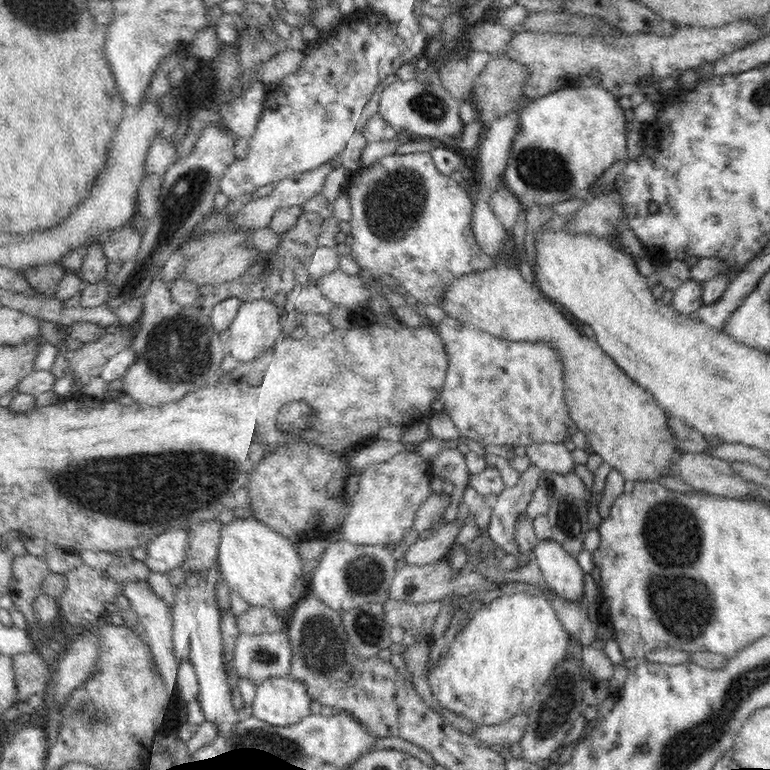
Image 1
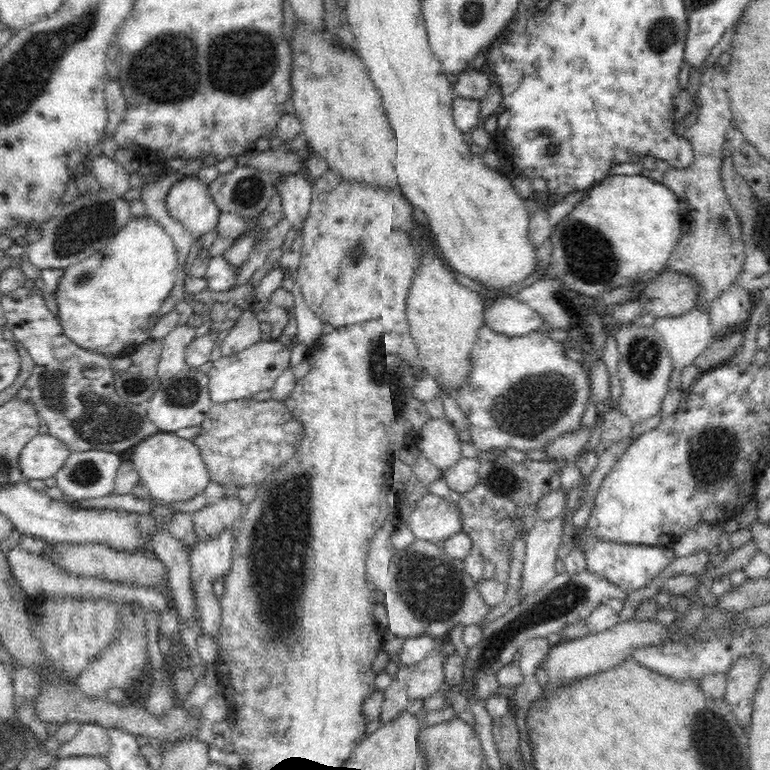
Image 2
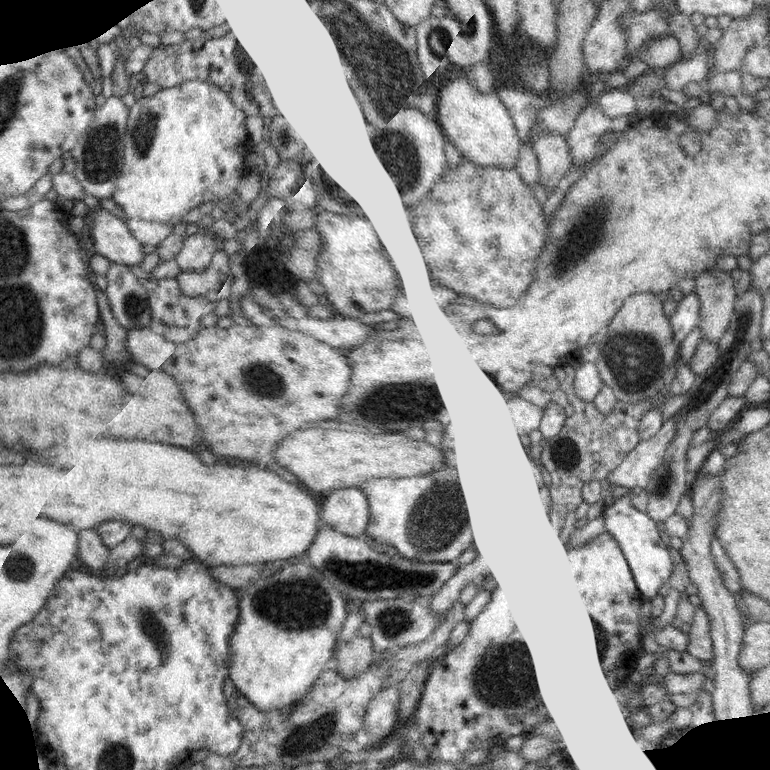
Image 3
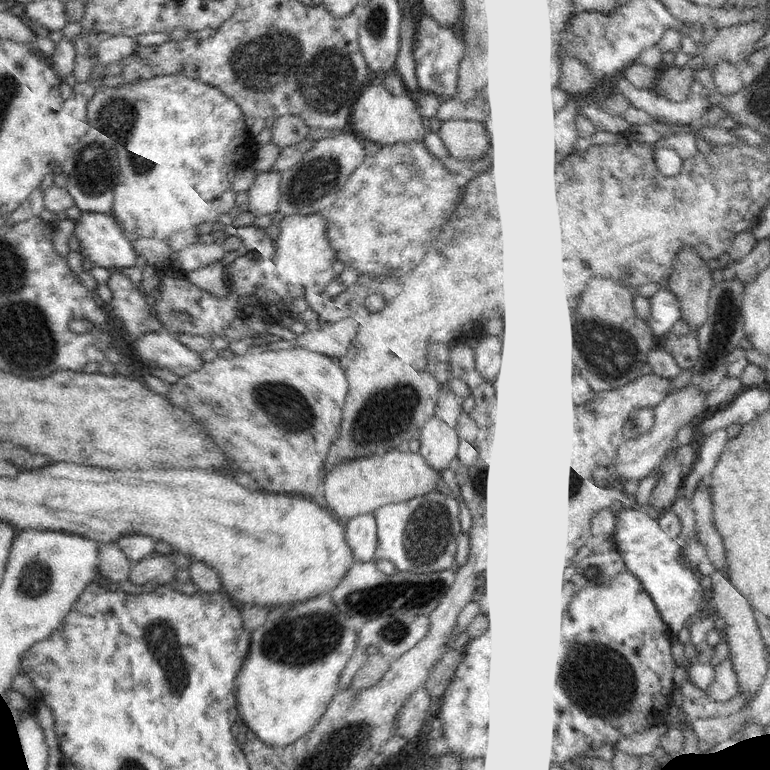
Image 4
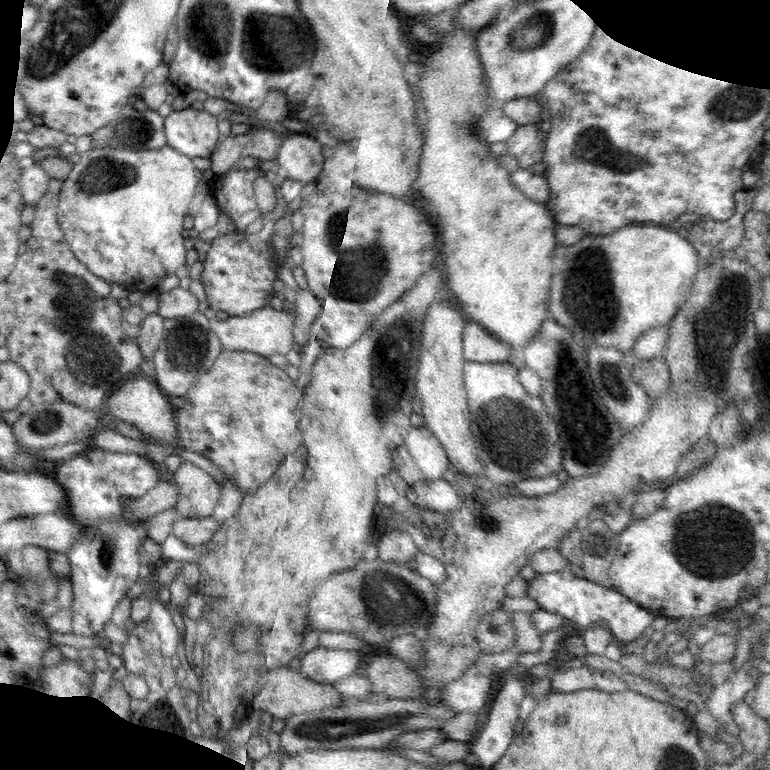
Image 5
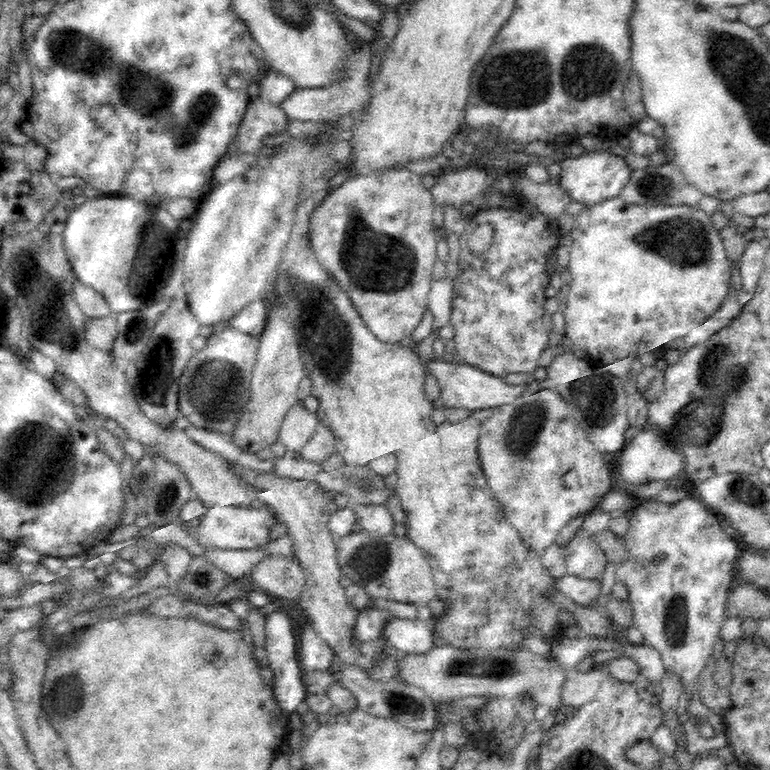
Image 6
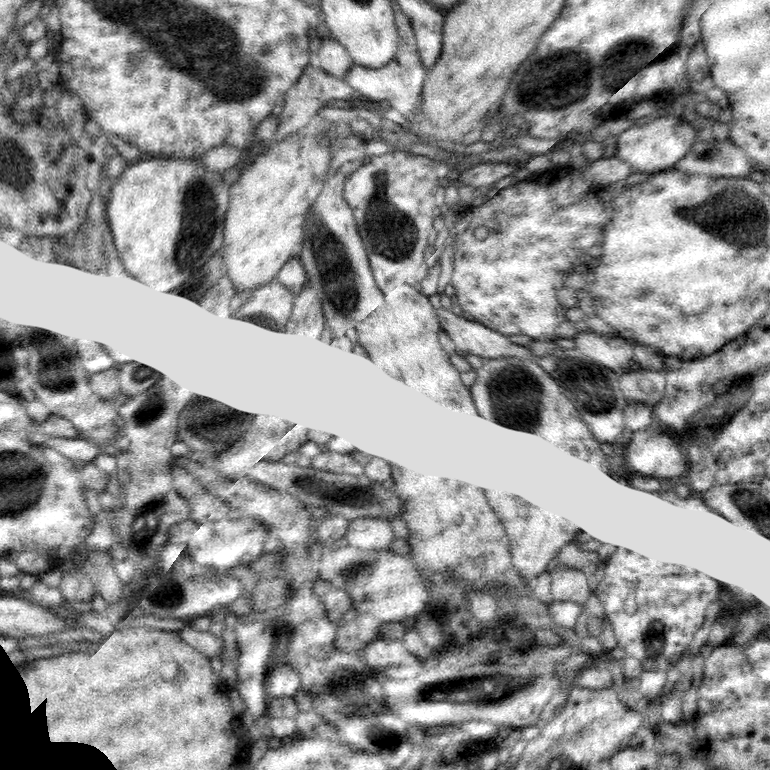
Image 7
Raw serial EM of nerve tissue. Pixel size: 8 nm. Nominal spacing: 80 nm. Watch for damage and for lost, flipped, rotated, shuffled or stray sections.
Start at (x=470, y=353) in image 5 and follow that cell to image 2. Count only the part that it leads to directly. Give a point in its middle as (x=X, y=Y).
(x=509, y=317)

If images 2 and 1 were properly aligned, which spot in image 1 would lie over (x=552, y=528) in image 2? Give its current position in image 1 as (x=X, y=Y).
(x=262, y=210)

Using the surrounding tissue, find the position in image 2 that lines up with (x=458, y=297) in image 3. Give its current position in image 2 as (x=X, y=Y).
(x=288, y=399)

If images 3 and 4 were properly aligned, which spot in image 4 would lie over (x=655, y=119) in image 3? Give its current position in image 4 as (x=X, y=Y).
(x=631, y=132)

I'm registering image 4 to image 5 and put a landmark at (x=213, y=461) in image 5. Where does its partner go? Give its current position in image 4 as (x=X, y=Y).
(x=438, y=157)

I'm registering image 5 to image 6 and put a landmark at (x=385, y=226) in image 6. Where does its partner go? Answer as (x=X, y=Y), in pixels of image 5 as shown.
(x=351, y=235)

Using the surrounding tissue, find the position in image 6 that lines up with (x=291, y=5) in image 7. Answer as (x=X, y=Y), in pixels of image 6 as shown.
(x=231, y=49)

